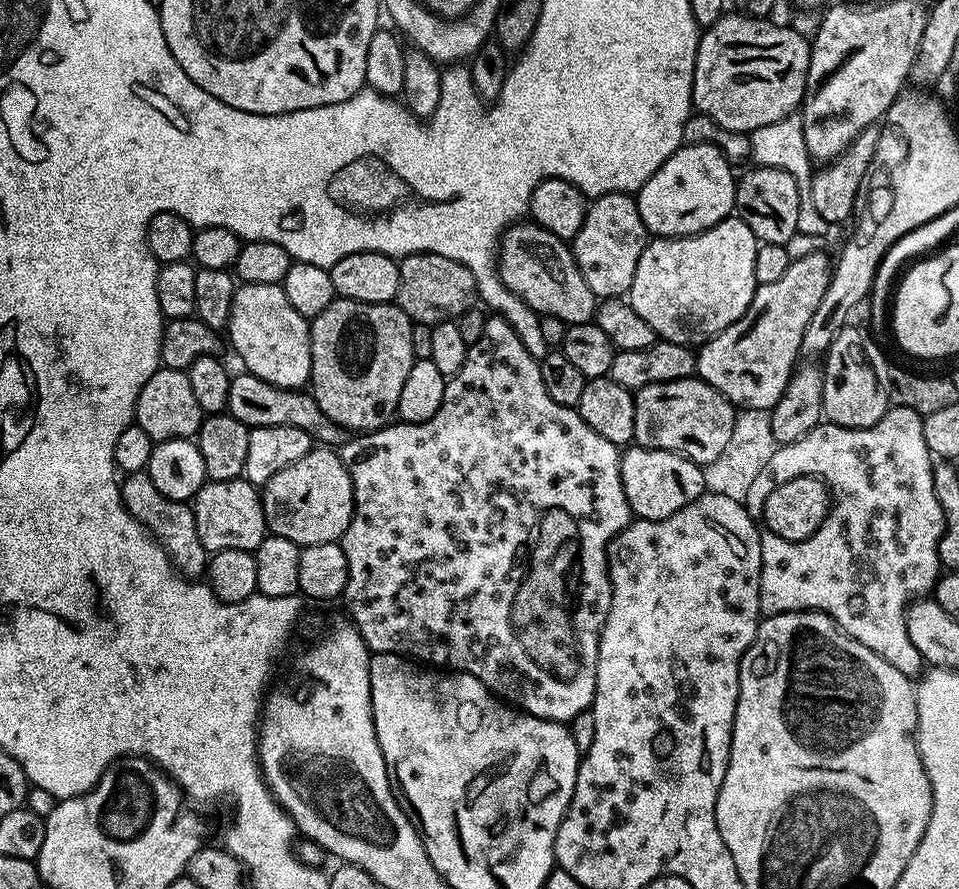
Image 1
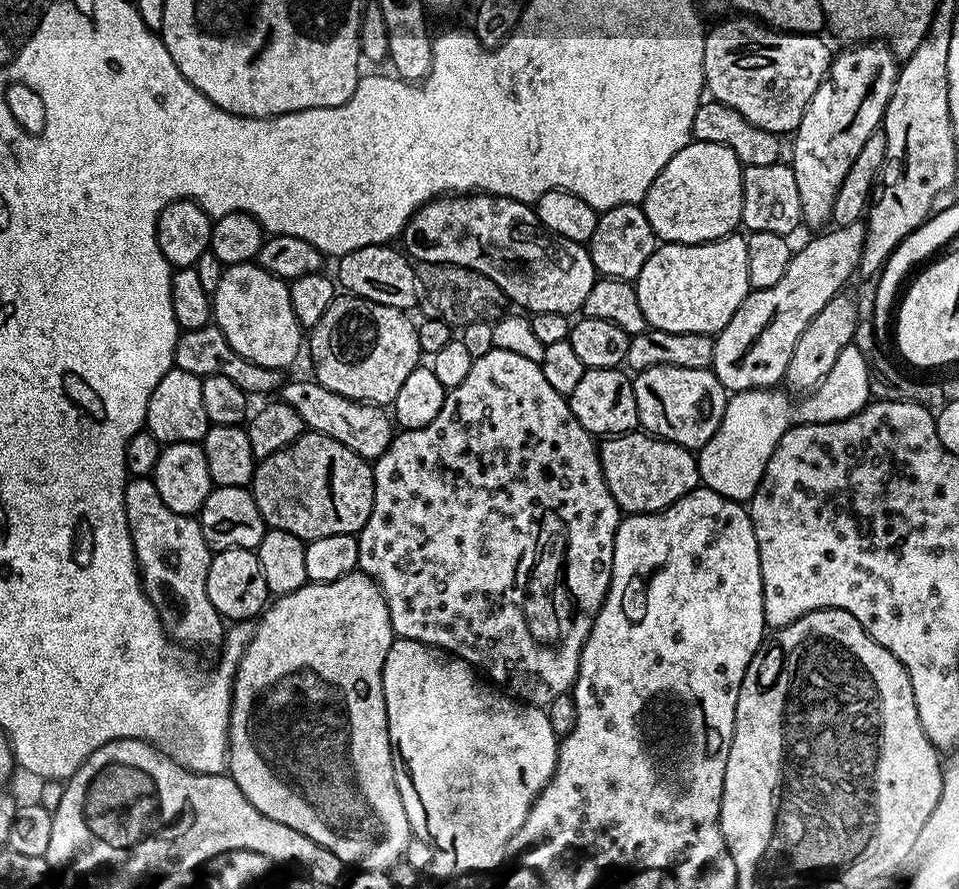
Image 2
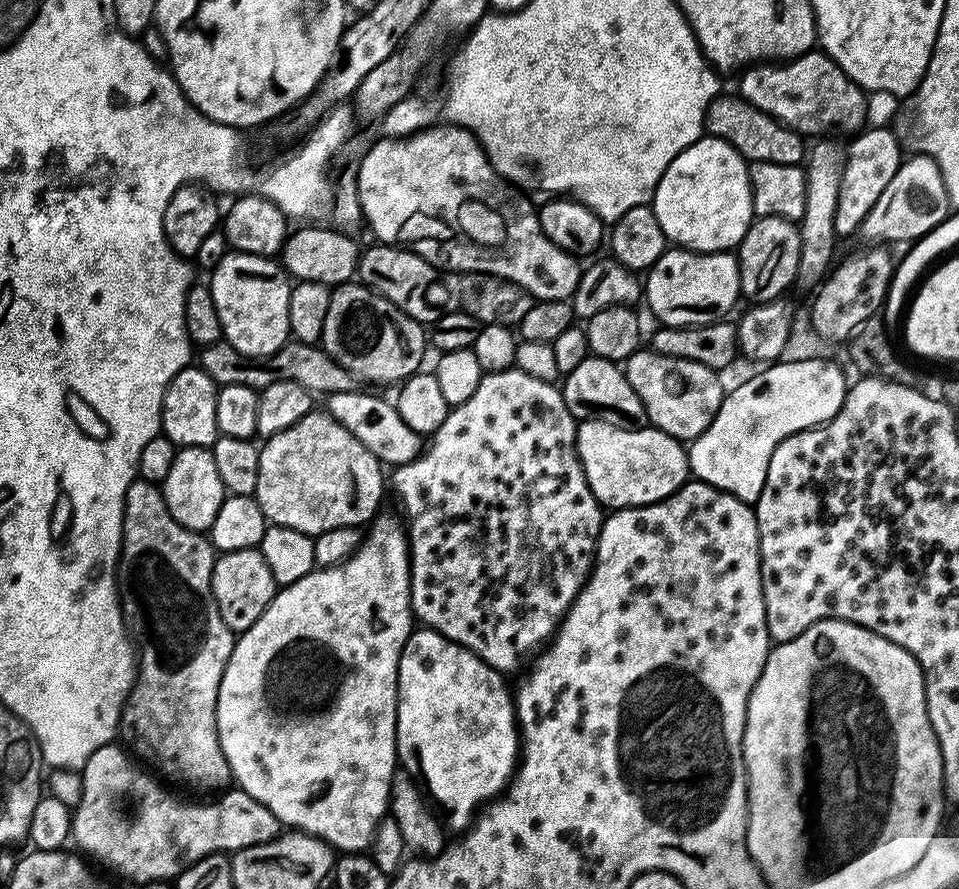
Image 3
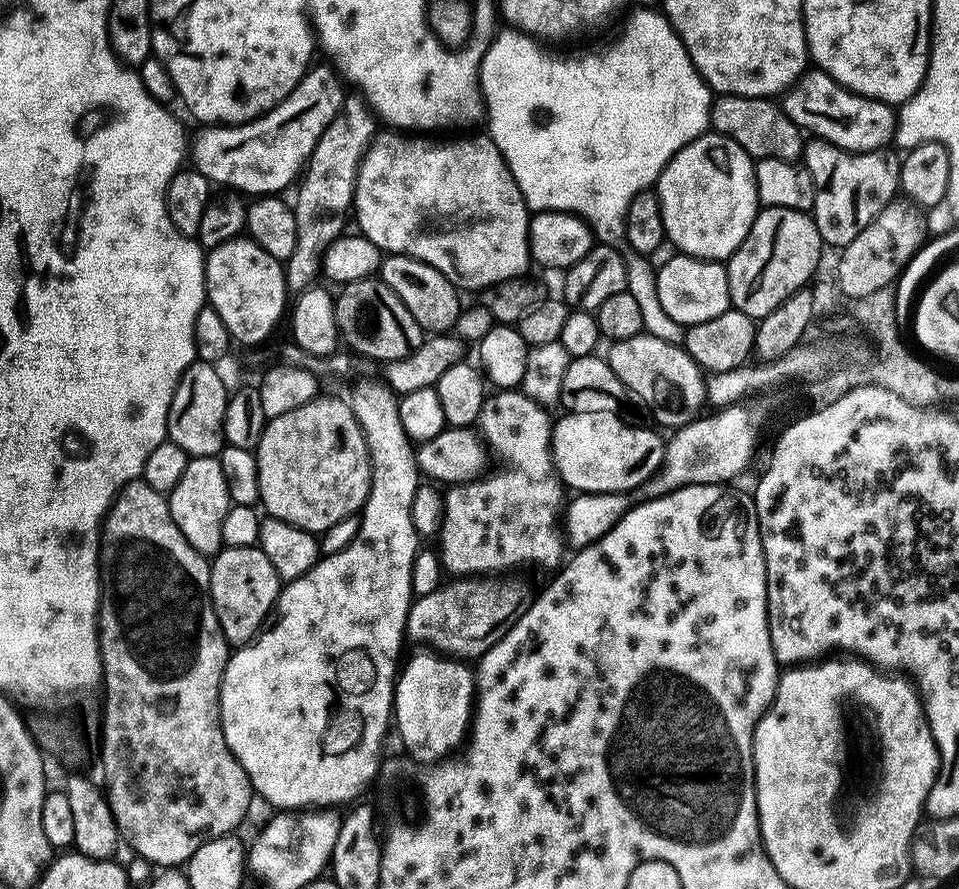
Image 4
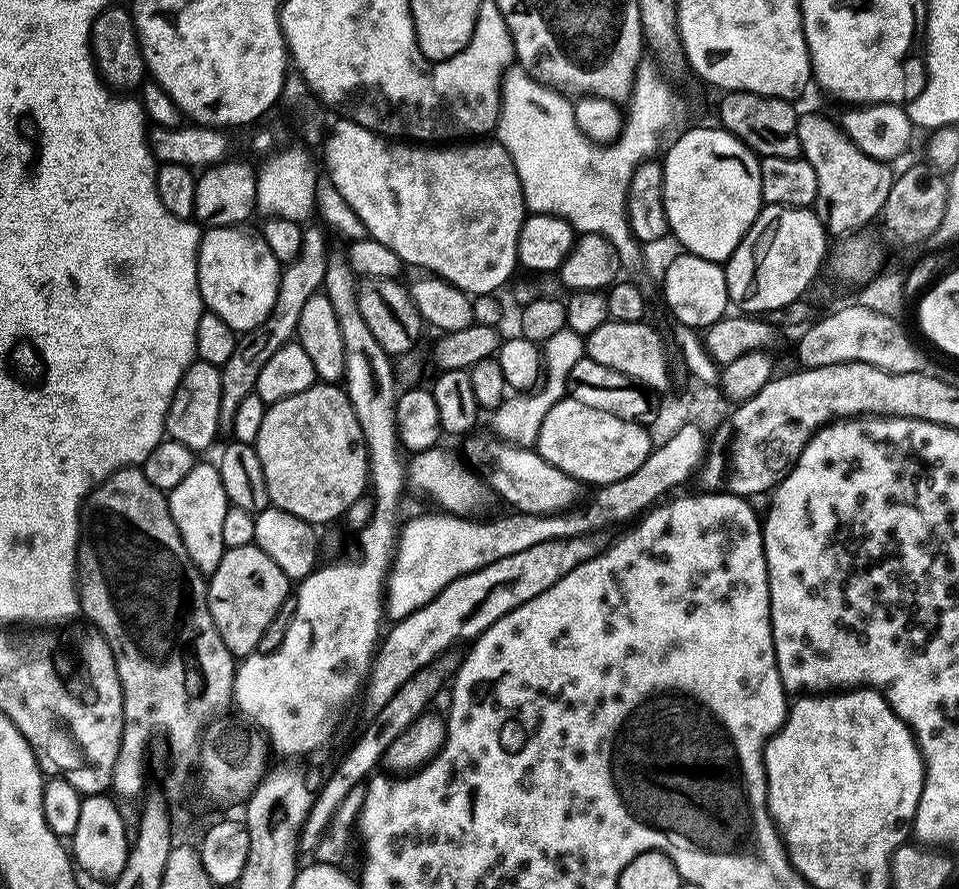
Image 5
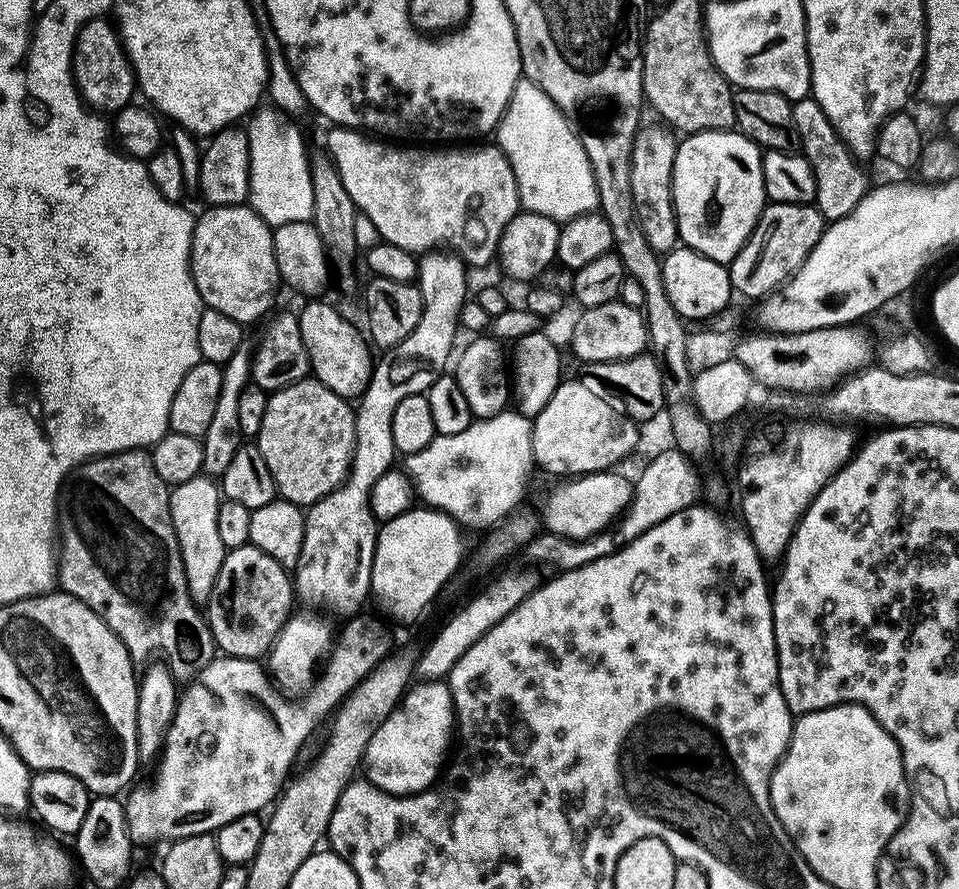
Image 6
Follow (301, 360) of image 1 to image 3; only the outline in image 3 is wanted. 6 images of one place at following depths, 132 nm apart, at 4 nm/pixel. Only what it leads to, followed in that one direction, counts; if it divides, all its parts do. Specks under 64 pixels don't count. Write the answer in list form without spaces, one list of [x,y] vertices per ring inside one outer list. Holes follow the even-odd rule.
[[[232,250],[211,269],[210,276],[220,331],[234,350],[244,356],[269,356],[289,343],[292,284],[275,259]]]

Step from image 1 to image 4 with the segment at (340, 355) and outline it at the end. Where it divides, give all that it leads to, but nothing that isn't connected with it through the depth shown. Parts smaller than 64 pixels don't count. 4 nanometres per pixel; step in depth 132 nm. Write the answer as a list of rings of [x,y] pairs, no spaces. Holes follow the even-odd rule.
[[[355,280],[343,285],[339,292],[335,297],[336,324],[340,327],[341,341],[345,345],[348,343],[354,351],[361,352],[372,360],[387,362],[406,358],[411,352],[423,346],[426,339],[424,329],[416,321],[414,314],[406,310],[398,294],[387,288],[383,280]]]

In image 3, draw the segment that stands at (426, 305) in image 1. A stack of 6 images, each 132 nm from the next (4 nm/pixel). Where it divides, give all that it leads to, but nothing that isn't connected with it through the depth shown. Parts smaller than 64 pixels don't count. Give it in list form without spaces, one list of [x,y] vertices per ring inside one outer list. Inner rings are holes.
[[[444,272],[437,275],[428,287],[426,298],[430,306],[434,306],[441,313],[470,314],[470,318],[474,318],[482,326],[500,324],[504,328],[519,326],[534,302],[534,298],[529,292],[522,290],[522,286],[489,272]]]

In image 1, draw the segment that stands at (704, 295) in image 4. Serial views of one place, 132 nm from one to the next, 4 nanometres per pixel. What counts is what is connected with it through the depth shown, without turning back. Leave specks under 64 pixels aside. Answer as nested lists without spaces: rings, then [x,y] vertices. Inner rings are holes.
[[[736,214],[696,236],[649,239],[642,258],[638,258],[638,270],[634,270],[634,282],[626,299],[634,310],[638,310],[638,314],[642,314],[642,318],[646,318],[646,322],[650,322],[659,339],[689,346],[703,345],[717,332],[742,318],[742,314],[750,306],[758,287],[754,278],[757,247],[756,235]]]

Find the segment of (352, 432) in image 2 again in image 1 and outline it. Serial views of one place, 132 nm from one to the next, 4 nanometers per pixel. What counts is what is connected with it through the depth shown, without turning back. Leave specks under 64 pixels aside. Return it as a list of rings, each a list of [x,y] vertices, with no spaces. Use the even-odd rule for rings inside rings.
[[[247,370],[241,373],[241,376],[232,376],[227,415],[245,424],[249,430],[262,426],[298,426],[298,430],[306,430],[306,434],[310,434],[313,441],[321,445],[336,446],[341,443],[342,429],[330,418],[326,418],[326,414],[322,414],[318,402],[307,391],[279,388]]]

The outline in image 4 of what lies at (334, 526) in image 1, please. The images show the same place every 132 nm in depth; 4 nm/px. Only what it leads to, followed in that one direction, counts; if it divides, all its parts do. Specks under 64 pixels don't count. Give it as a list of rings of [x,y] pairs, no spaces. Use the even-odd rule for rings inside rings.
[[[320,394],[298,406],[298,410],[278,414],[278,418],[265,423],[262,438],[254,451],[258,466],[259,503],[264,504],[263,511],[271,519],[290,522],[290,526],[298,526],[313,534],[323,534],[330,526],[348,516],[356,516],[363,509],[372,485],[372,463],[366,438],[347,399]]]

